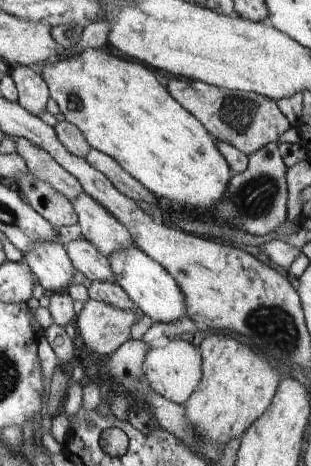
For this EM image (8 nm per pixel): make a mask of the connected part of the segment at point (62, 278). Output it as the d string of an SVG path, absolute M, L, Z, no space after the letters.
M59 242L39 243L24 256L24 260L46 294L62 293L72 285L76 270Z

